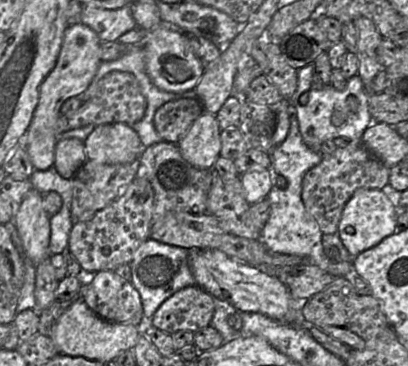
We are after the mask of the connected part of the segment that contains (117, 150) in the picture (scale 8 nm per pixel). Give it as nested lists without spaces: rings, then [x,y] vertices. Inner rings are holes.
[[[125,123],[95,126],[83,143],[88,160],[106,164],[131,163],[145,149],[138,134]]]

